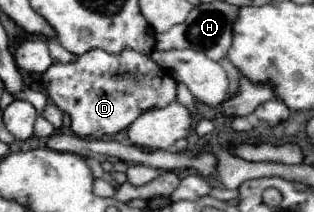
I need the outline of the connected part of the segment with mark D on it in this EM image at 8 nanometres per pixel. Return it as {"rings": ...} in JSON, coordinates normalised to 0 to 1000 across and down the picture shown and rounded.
{"rings":[[[395,226],[382,255],[280,236],[223,302],[172,292],[134,349],[159,472],[223,547],[223,613],[255,651],[325,651],[401,613],[459,519],[522,509],[561,462],[561,377],[529,349],[478,255]]]}

